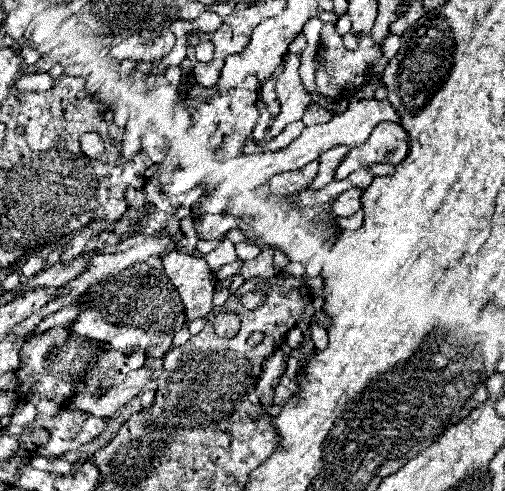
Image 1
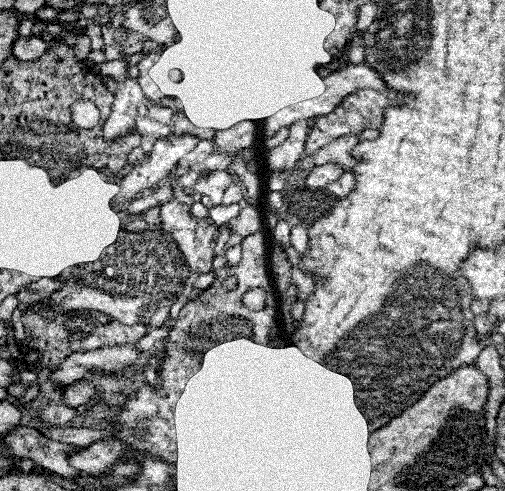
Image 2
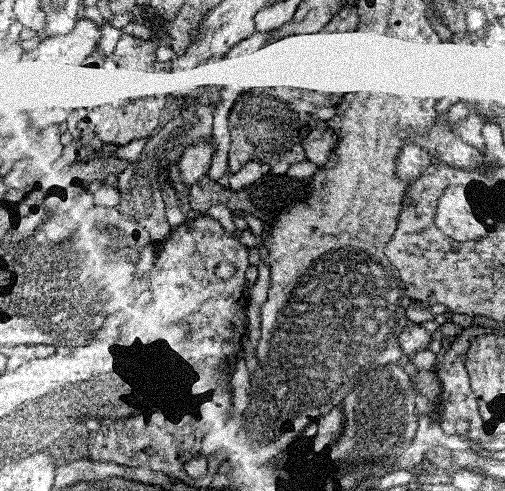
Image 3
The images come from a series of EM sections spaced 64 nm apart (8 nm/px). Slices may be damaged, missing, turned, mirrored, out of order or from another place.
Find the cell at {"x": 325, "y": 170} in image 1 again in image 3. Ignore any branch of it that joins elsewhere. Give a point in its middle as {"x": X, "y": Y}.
{"x": 195, "y": 163}

